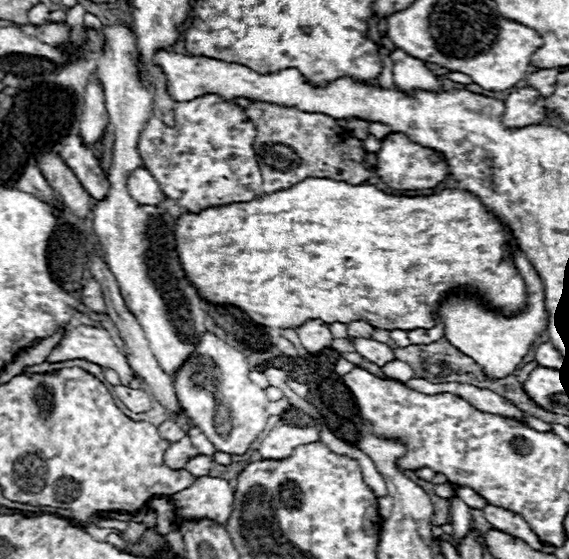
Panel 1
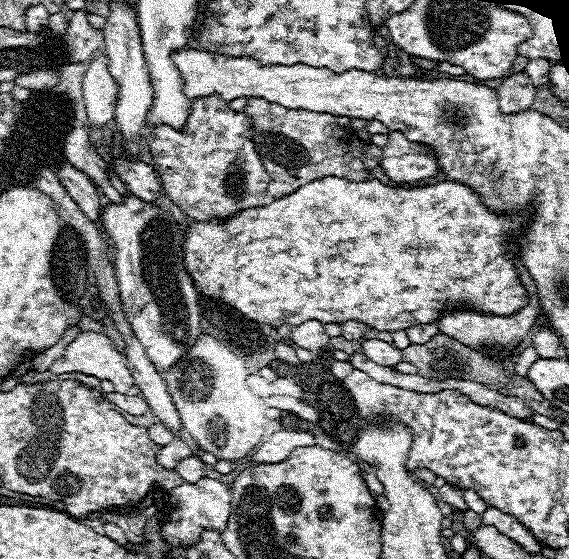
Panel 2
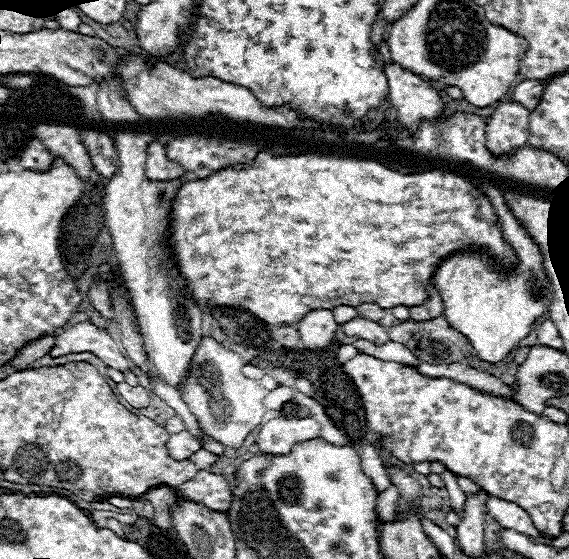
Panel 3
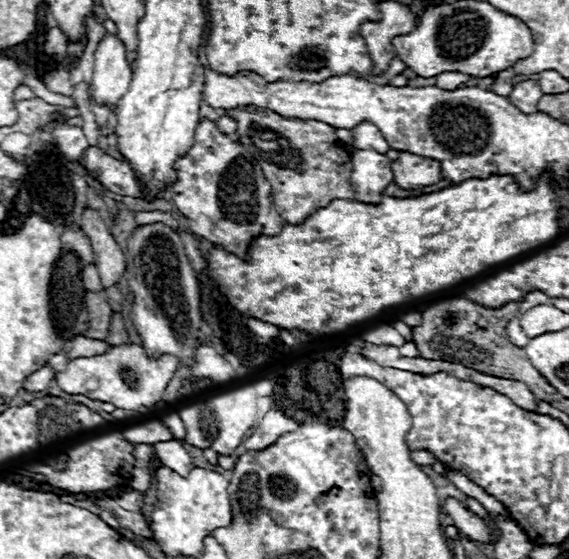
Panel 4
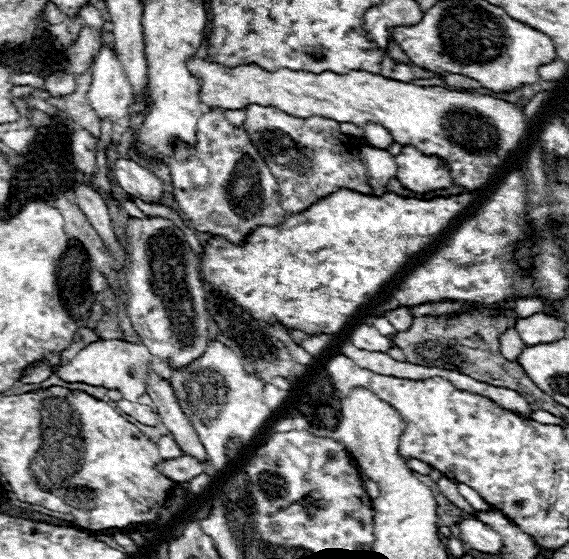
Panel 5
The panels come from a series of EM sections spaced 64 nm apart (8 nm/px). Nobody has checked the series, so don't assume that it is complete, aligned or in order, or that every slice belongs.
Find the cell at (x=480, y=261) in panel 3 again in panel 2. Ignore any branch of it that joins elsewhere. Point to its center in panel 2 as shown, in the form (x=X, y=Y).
(x=479, y=331)

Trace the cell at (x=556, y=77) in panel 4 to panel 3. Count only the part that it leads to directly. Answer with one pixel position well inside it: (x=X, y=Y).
(x=529, y=94)

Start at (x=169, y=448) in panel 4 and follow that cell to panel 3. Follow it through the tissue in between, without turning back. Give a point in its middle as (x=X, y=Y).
(x=204, y=459)

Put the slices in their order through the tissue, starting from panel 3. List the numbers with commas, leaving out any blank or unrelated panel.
3, 1, 2, 5, 4

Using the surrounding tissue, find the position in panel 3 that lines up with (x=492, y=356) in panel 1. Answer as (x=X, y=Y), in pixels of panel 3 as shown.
(x=492, y=333)

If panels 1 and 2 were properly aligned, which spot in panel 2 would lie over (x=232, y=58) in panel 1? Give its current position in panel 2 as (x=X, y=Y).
(x=241, y=50)

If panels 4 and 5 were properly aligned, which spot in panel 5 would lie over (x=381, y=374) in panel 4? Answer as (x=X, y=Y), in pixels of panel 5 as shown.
(x=374, y=381)

